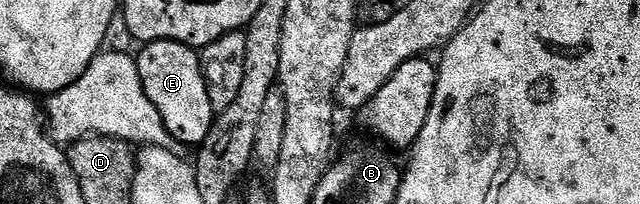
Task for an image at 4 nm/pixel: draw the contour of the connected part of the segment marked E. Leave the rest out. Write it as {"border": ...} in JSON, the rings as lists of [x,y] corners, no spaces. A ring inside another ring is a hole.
{"border":[[[176,41],[149,42],[140,49],[135,57],[140,80],[146,95],[157,106],[171,139],[177,143],[201,145],[216,115],[208,99],[199,53]]]}

